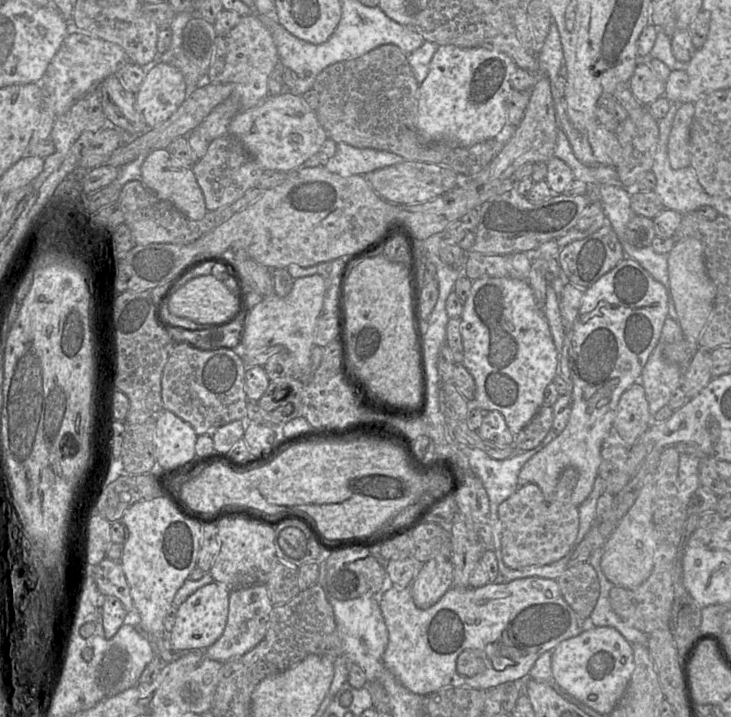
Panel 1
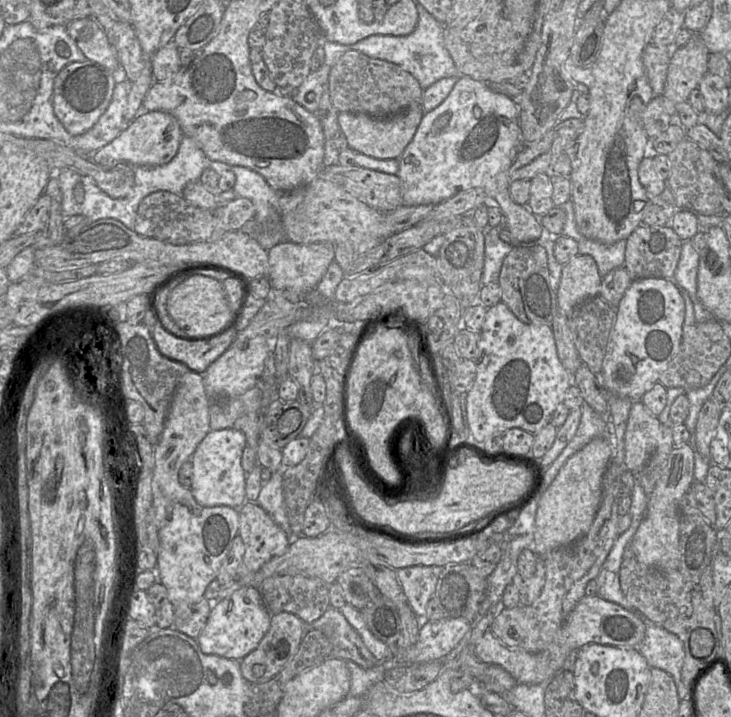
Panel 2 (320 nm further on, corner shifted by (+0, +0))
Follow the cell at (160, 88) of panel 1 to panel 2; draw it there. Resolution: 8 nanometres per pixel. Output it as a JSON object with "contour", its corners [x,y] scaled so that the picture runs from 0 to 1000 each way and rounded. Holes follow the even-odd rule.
{"contour":[[[202,155],[186,162],[155,197],[129,212],[124,223],[131,229],[155,223],[182,232],[222,232],[241,218],[249,191],[248,177],[238,162],[223,155]]]}

